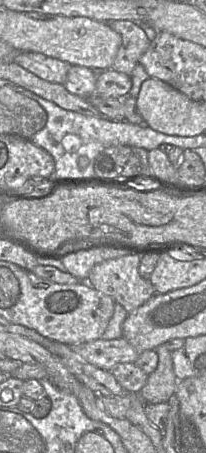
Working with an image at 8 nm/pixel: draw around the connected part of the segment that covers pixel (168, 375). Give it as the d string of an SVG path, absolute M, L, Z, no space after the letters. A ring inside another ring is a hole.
M164 344L159 345L155 350L158 355L157 368L148 375L147 382L139 394L146 403L168 403L178 382L173 369L172 354Z

